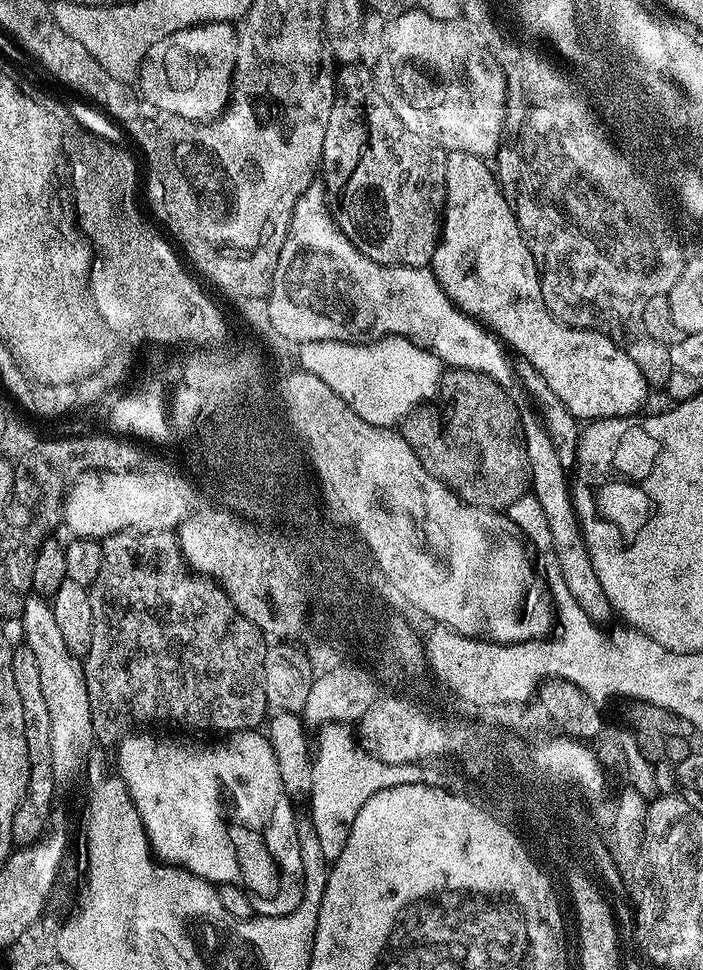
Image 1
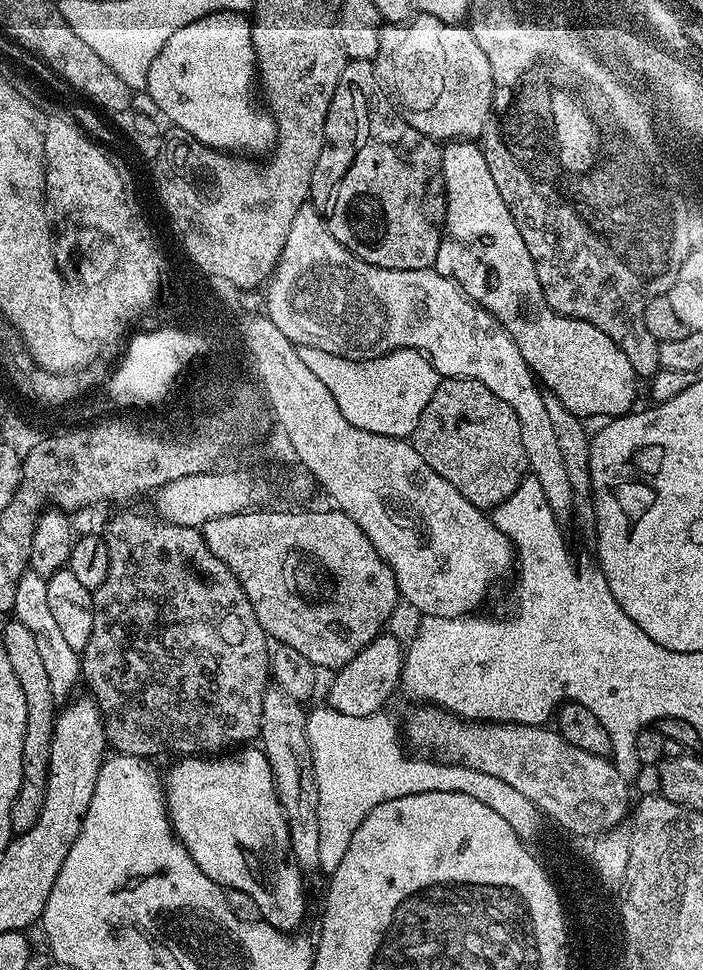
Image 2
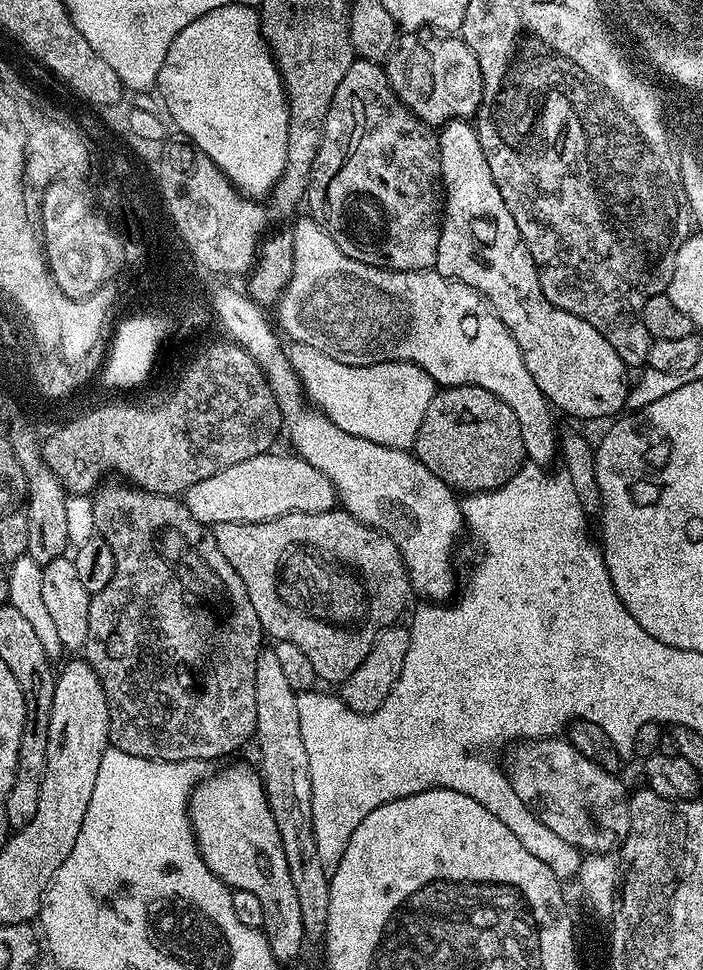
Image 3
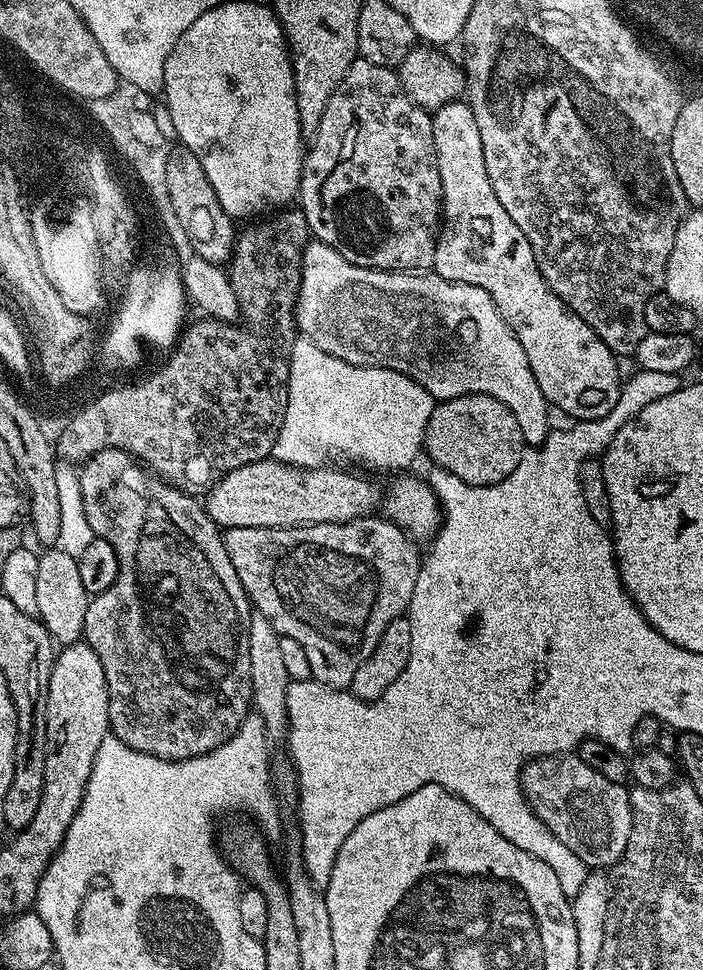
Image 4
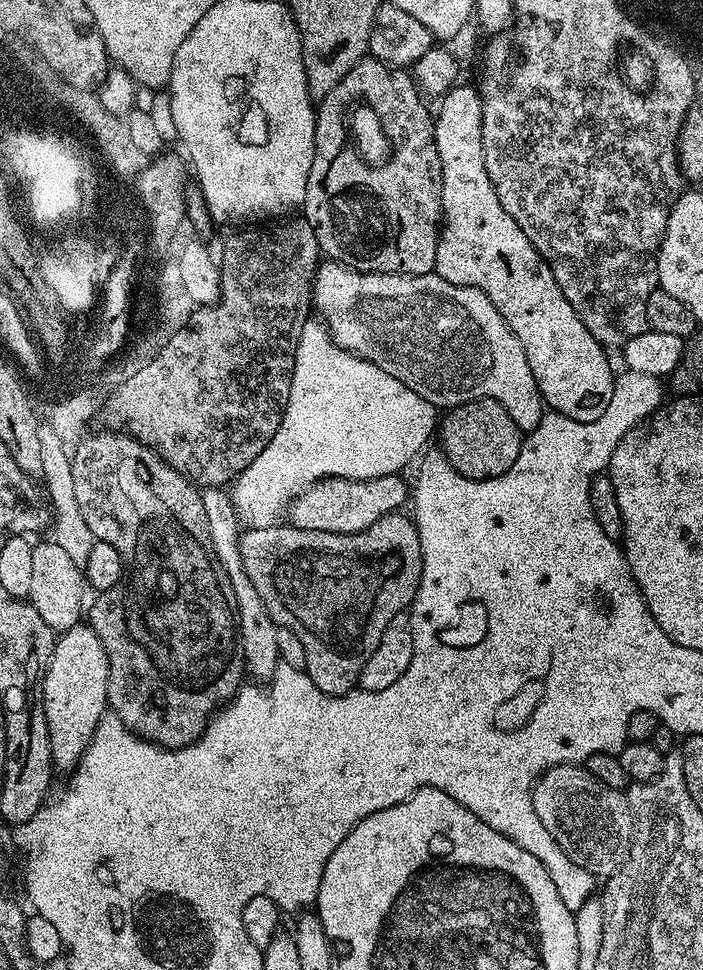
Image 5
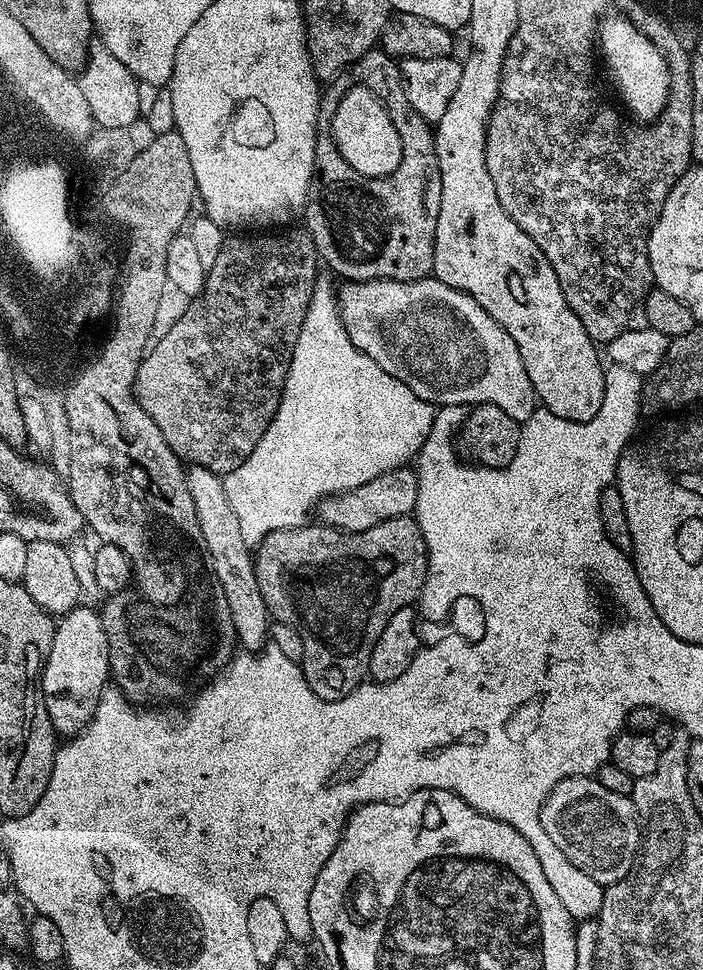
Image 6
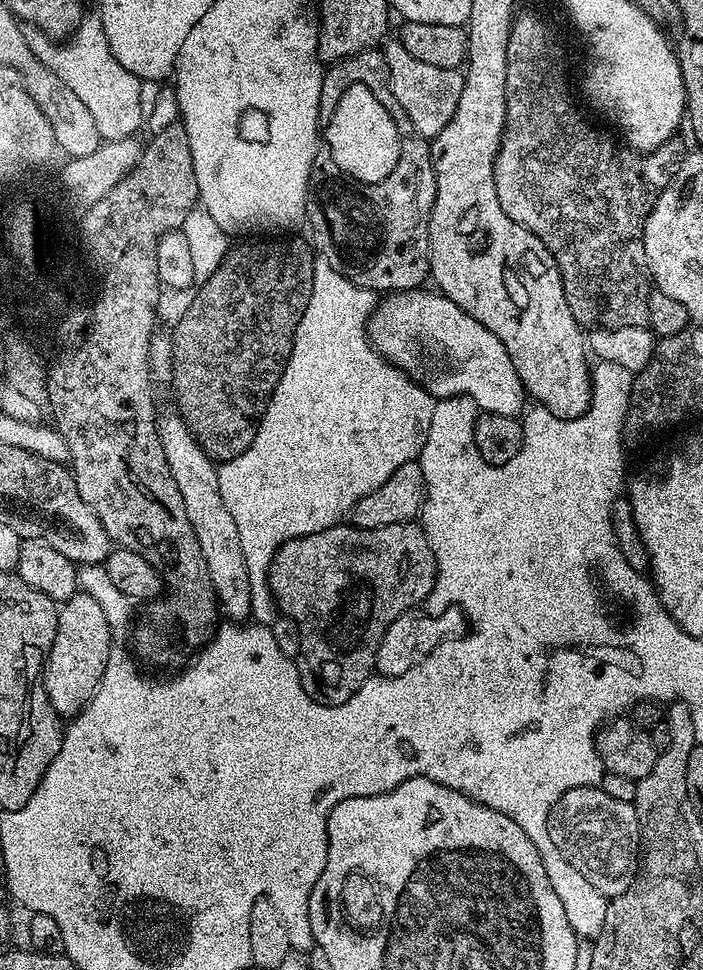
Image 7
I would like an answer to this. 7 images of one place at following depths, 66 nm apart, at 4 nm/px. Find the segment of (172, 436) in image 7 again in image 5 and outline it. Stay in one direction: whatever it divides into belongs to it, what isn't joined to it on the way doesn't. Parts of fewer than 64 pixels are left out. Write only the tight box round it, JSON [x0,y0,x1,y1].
[202,487,281,682]

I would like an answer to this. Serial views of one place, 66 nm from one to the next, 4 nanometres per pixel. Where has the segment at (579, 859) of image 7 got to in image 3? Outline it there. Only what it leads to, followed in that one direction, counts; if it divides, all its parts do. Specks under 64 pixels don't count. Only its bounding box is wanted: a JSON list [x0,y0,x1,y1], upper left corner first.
[507,738,629,853]

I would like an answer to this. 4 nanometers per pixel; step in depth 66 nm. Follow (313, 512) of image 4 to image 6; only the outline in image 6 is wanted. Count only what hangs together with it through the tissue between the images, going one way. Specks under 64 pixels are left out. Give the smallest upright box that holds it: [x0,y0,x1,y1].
[318,466,418,532]

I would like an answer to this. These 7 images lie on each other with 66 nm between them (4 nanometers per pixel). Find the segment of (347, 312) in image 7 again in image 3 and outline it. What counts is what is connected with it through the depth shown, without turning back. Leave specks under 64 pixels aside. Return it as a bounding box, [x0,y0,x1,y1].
[287,343,438,450]

